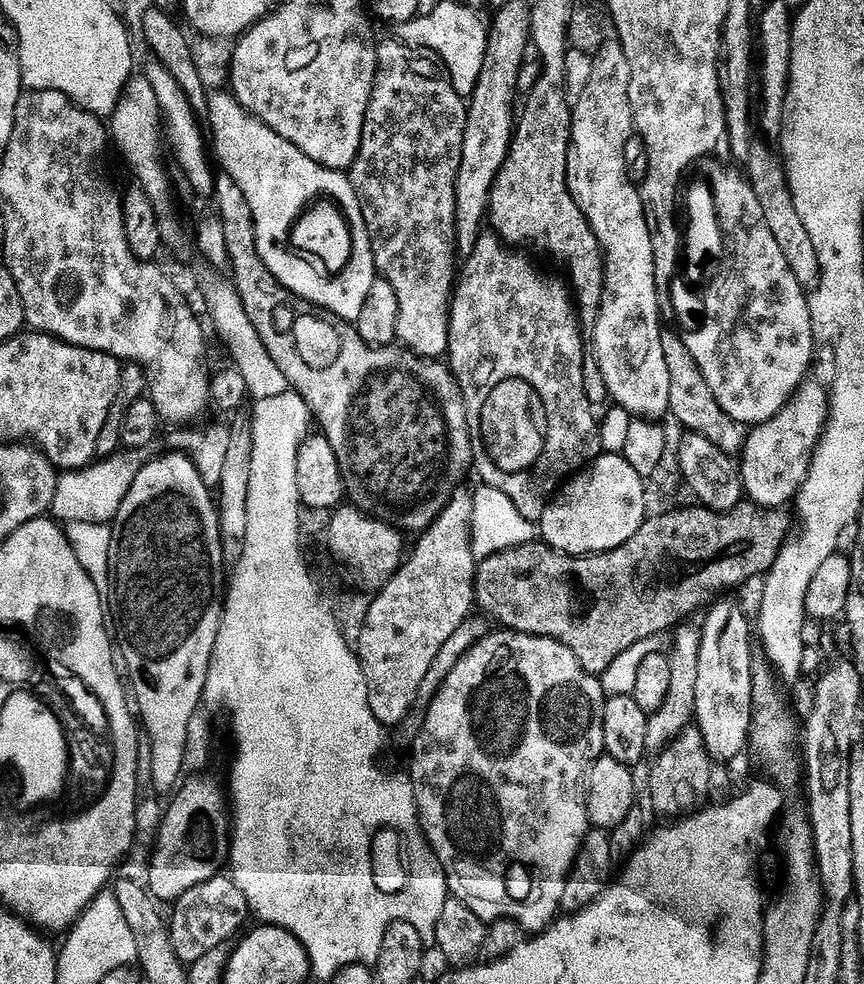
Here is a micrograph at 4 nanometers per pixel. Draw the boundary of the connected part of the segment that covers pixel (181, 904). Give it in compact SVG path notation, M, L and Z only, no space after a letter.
M218 874L213 880L207 880L190 890L186 890L186 894L182 894L179 900L175 901L174 908L176 910L172 916L170 914L170 935L176 956L185 966L199 965L212 951L223 949L225 947L223 944L243 926L244 919L250 916L246 894L228 874Z

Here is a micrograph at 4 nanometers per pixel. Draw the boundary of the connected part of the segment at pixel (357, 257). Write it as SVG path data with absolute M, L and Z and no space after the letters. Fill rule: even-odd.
M213 91L209 95L206 115L216 143L216 156L224 167L221 169L242 186L242 194L248 200L264 200L260 257L278 282L291 292L330 310L338 318L355 322L362 314L362 306L366 306L370 286L378 279L372 240L368 237L356 187L343 171L323 168L286 138L276 136L274 140L270 126L251 115L235 96L224 92ZM272 140L276 143L273 148ZM263 184L268 185L260 188ZM286 234L296 234L298 246L326 254L328 266L344 268L344 276L338 276L334 282L318 280L308 266L286 256L282 244L294 244L282 242Z

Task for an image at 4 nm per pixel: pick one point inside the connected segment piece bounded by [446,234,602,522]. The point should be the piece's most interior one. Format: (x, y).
(514, 343)

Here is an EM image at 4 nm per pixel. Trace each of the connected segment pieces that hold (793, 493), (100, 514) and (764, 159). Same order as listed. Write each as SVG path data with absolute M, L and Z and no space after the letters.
M813 378L805 379L788 404L774 418L755 425L747 433L738 473L743 480L743 491L751 503L761 508L784 508L795 501L806 482L812 456L820 435L828 425L830 392Z
M120 450L115 455L99 459L83 470L65 471L59 477L56 486L51 515L65 525L74 522L108 524L115 521L130 486L134 486L134 478L138 478L140 469L146 463L145 457L140 456L143 455L136 450Z
M753 147L746 161L746 175L752 183L754 194L758 194L758 203L762 206L762 215L766 217L766 226L770 226L770 234L774 234L782 254L786 254L786 262L794 278L798 278L802 285L812 286L820 279L817 251L814 250L814 242L810 242L810 234L802 218L798 218L798 210L794 210L794 198L781 157L773 149L772 152L768 148Z

